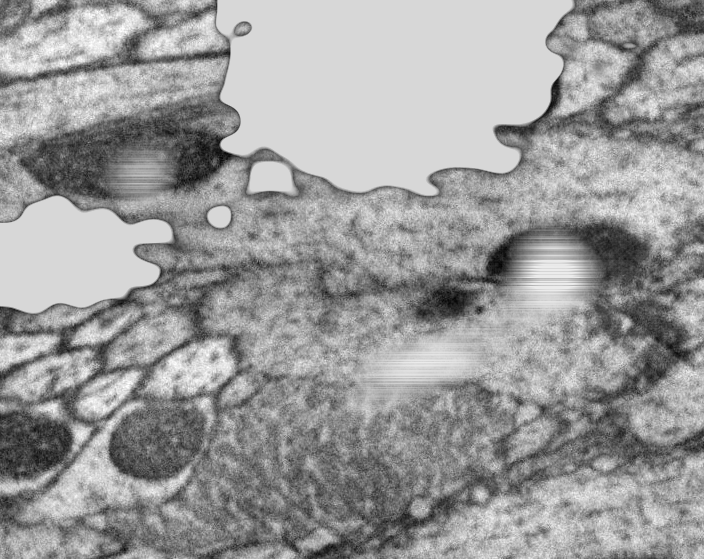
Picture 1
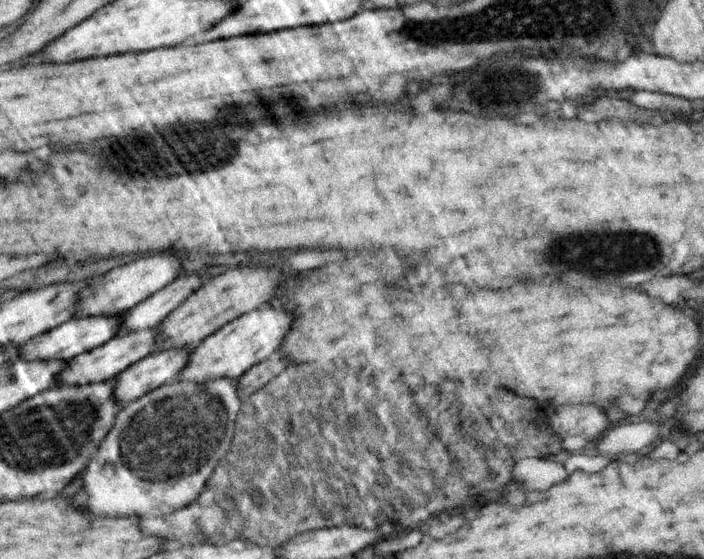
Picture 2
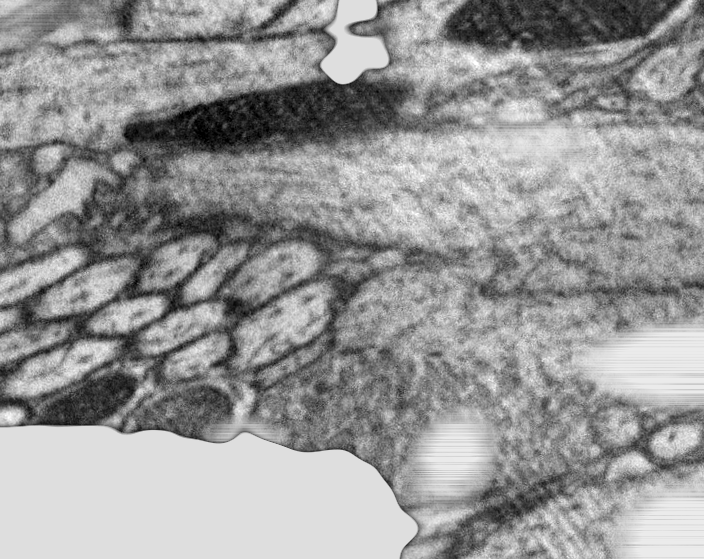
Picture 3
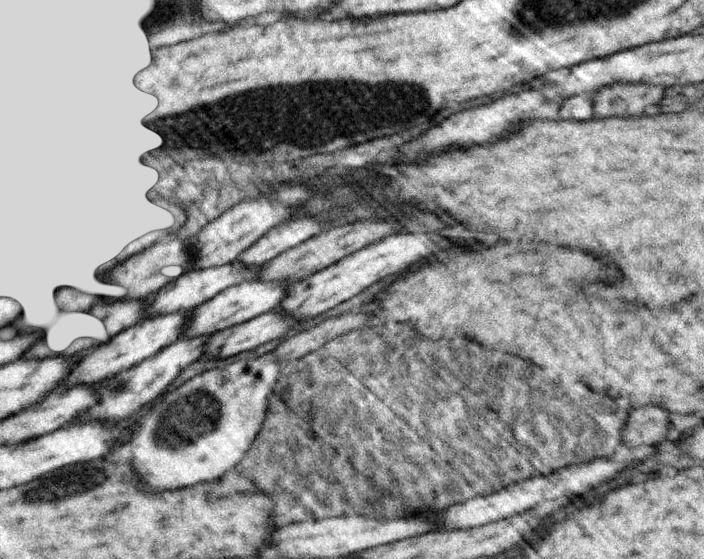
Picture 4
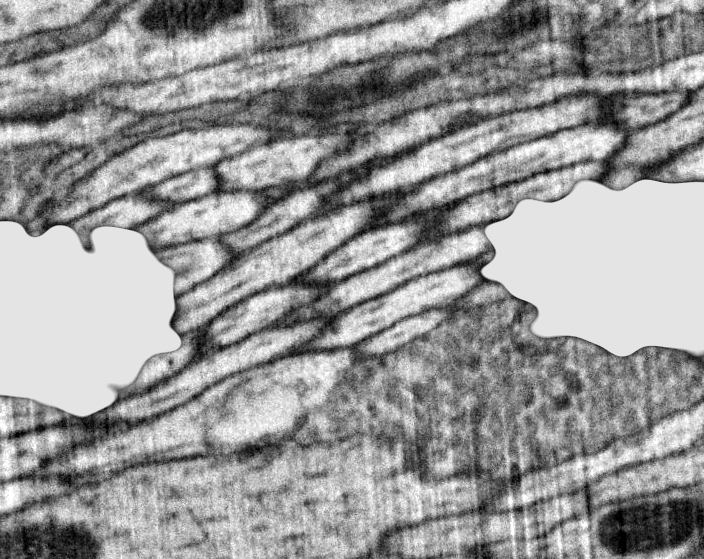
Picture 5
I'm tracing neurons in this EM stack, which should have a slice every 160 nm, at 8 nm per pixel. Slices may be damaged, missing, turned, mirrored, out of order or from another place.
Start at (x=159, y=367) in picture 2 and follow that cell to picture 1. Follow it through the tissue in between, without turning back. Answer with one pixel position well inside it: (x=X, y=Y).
(x=97, y=401)

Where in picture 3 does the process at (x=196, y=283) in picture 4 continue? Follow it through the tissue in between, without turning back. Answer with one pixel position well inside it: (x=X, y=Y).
(x=124, y=319)

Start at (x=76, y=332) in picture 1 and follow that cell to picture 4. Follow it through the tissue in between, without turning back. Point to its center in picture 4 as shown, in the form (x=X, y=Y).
(x=282, y=237)

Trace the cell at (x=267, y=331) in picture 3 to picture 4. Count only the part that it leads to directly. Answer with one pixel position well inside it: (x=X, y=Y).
(x=308, y=299)

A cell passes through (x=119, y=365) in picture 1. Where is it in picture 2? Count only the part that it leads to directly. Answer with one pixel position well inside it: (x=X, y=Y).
(x=236, y=293)

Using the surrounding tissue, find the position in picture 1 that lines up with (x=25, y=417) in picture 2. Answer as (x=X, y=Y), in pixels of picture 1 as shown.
(x=25, y=410)

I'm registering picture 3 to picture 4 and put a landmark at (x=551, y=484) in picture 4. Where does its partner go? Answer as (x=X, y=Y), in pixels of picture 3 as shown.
(x=542, y=482)

